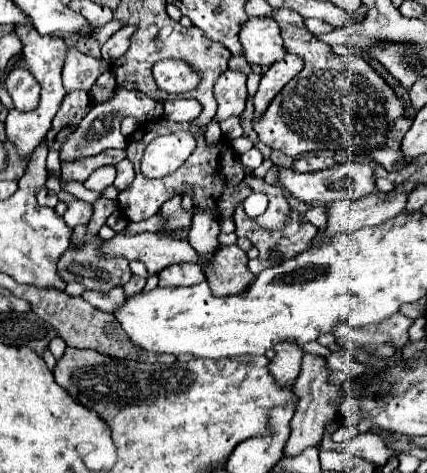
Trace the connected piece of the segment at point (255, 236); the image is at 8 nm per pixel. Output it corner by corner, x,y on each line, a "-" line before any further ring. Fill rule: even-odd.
296,198
289,199
289,205
291,208
291,216
289,221
286,222
286,225
281,230
273,229
261,229
255,221
251,221
243,209
237,209
235,211
235,225
237,225
237,235
239,237
247,237
257,249
259,249
259,263
267,269
267,267
275,267
279,263
283,263
285,259
291,259
295,255
299,255
299,251
305,251
307,245
311,243
311,237
317,233
317,227
313,227
311,223
301,223
299,221
299,215
302,215
305,211
309,210
312,206
308,205
302,201
297,200

